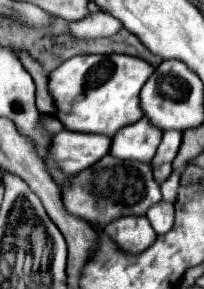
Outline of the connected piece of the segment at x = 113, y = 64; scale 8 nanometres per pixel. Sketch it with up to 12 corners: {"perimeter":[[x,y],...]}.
{"perimeter":[[78,55],[50,73],[64,129],[114,135],[142,119],[156,71]]}

